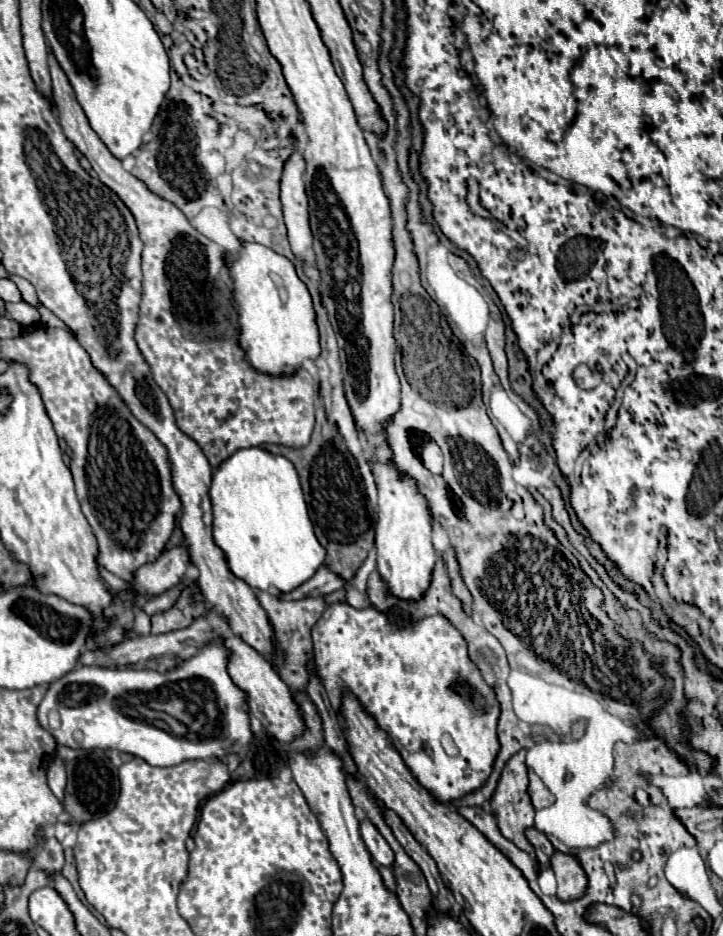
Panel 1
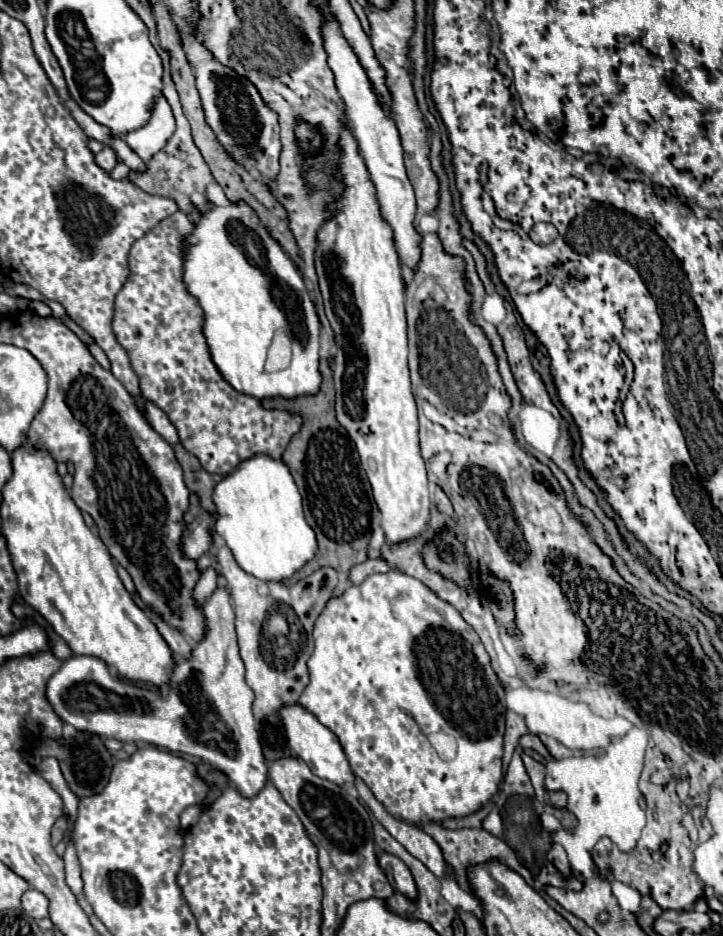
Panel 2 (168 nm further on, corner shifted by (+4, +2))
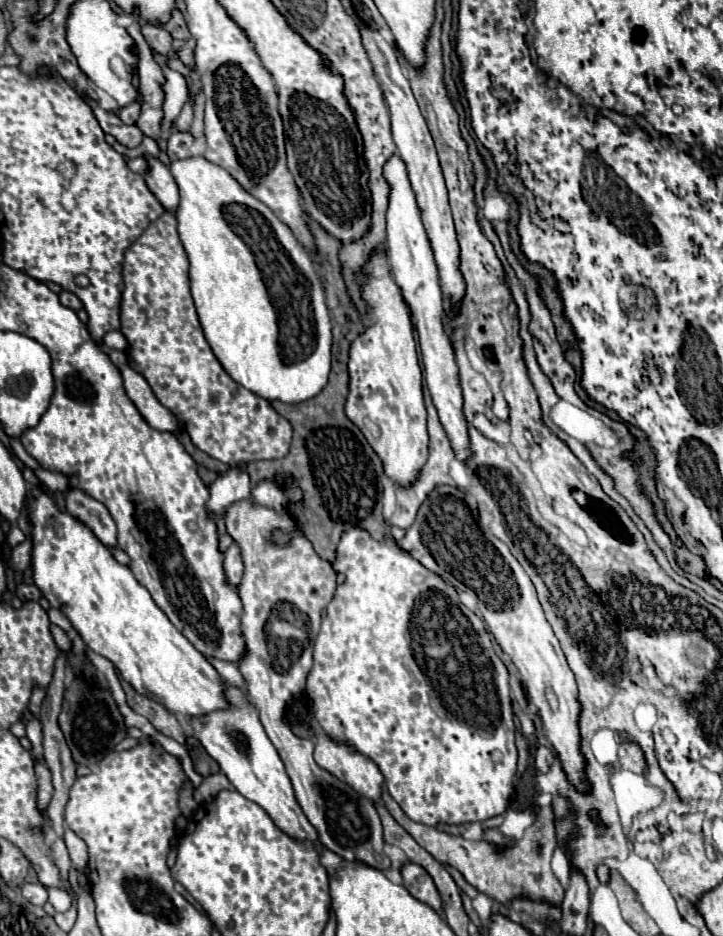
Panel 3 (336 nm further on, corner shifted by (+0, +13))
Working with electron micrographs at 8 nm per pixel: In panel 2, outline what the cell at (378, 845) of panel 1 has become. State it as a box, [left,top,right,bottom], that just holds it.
[379,852,417,902]

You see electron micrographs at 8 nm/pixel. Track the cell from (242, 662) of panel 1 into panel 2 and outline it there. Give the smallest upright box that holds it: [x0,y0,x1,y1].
[279,704,355,786]

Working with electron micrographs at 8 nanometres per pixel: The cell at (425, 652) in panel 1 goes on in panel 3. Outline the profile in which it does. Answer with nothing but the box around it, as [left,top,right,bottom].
[307,529,517,825]

